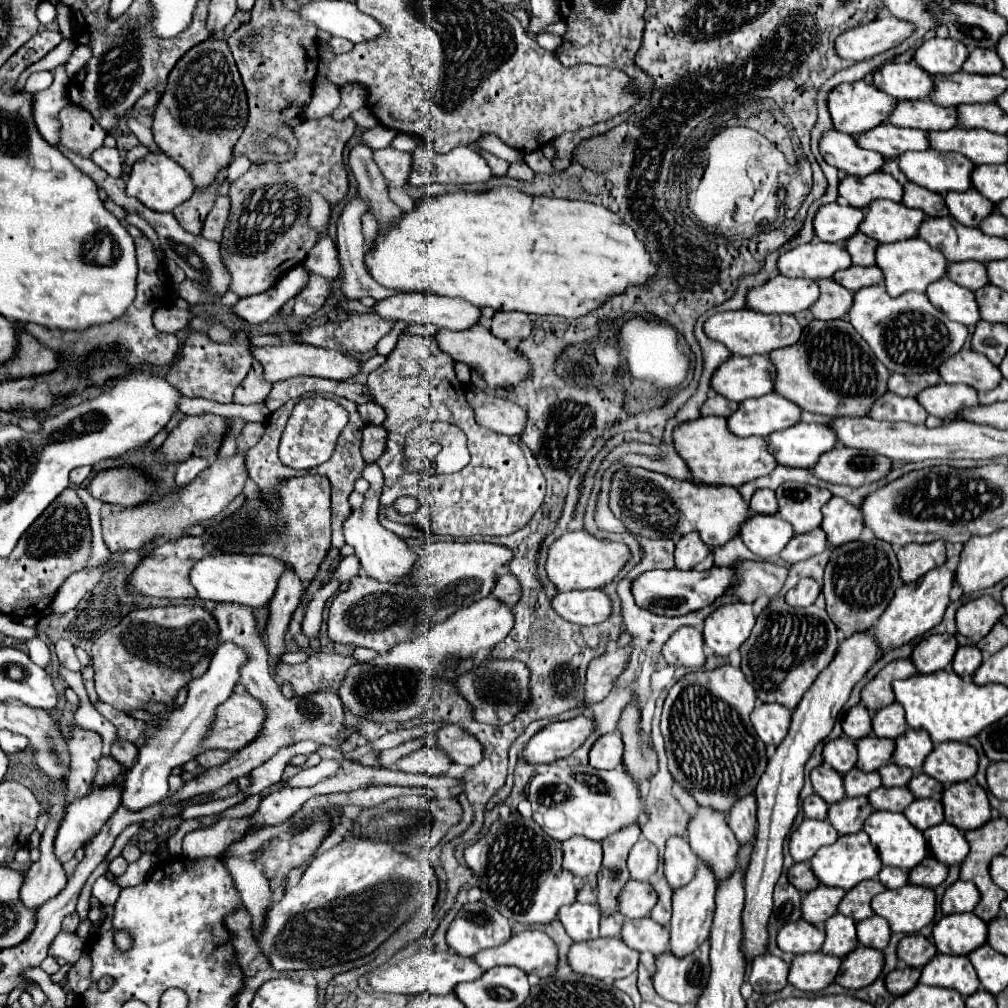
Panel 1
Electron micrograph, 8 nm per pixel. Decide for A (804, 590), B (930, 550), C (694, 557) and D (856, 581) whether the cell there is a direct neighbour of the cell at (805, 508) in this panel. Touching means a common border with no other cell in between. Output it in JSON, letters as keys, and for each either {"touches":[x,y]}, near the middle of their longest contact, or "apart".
{"A":"apart","B":"apart","C":"apart","D":"apart"}

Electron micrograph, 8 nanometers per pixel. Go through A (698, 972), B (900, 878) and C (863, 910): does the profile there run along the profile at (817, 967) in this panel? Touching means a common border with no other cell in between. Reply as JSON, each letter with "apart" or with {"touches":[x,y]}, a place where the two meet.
{"A":"apart","B":"apart","C":"apart"}

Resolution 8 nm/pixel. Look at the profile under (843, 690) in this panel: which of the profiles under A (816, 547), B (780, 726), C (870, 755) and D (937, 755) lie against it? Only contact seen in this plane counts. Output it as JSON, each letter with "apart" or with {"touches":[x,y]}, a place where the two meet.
{"A":"apart","B":{"touches":[787,730]},"C":"apart","D":"apart"}

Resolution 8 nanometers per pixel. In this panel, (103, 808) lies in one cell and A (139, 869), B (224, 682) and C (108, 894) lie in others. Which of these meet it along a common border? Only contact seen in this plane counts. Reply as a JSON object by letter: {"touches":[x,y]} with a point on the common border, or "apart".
{"A":"apart","B":{"touches":[121,790]},"C":"apart"}

